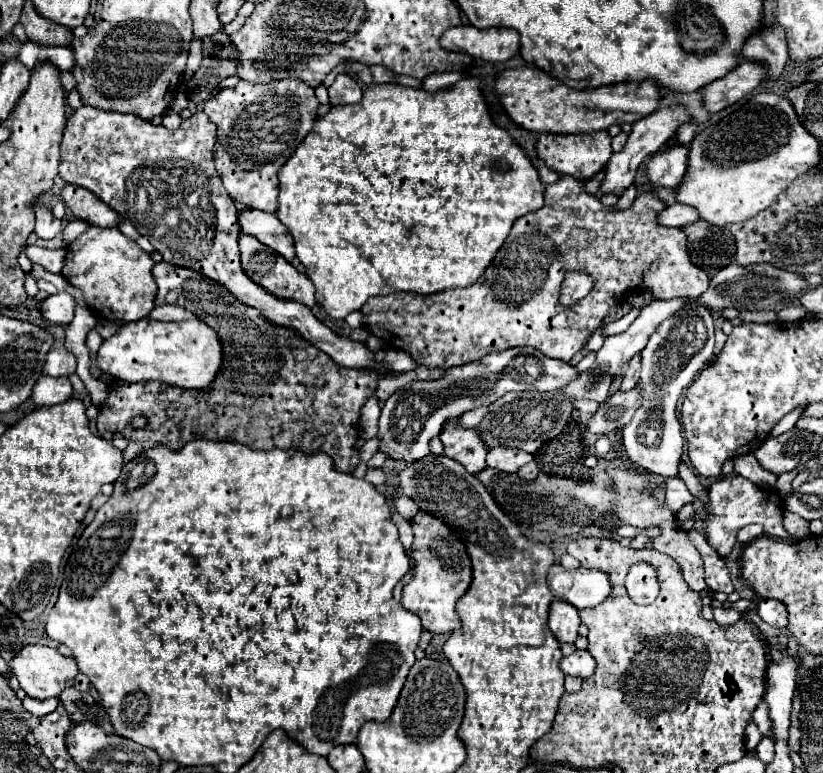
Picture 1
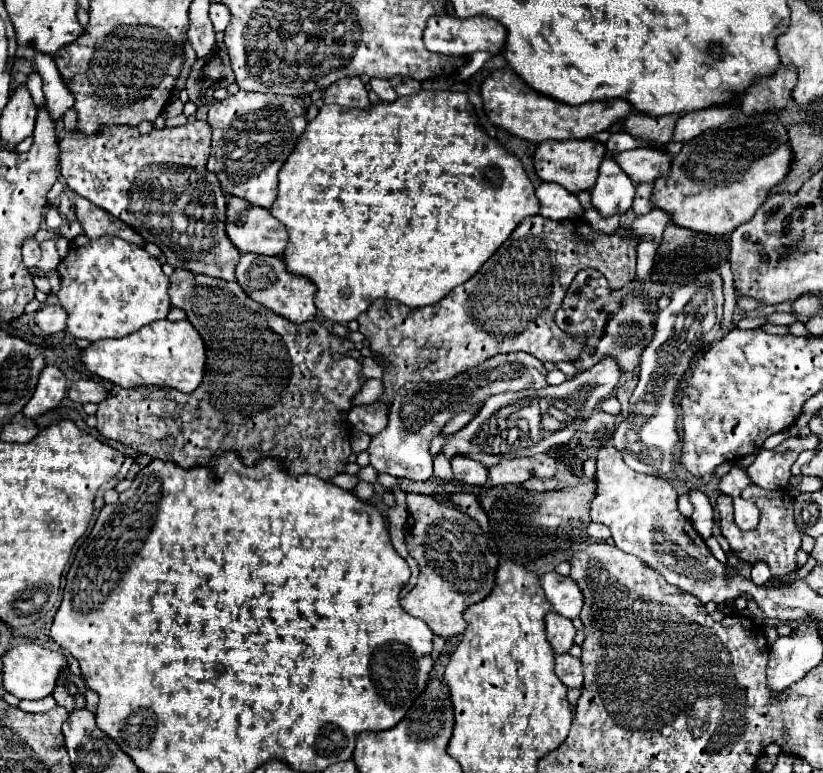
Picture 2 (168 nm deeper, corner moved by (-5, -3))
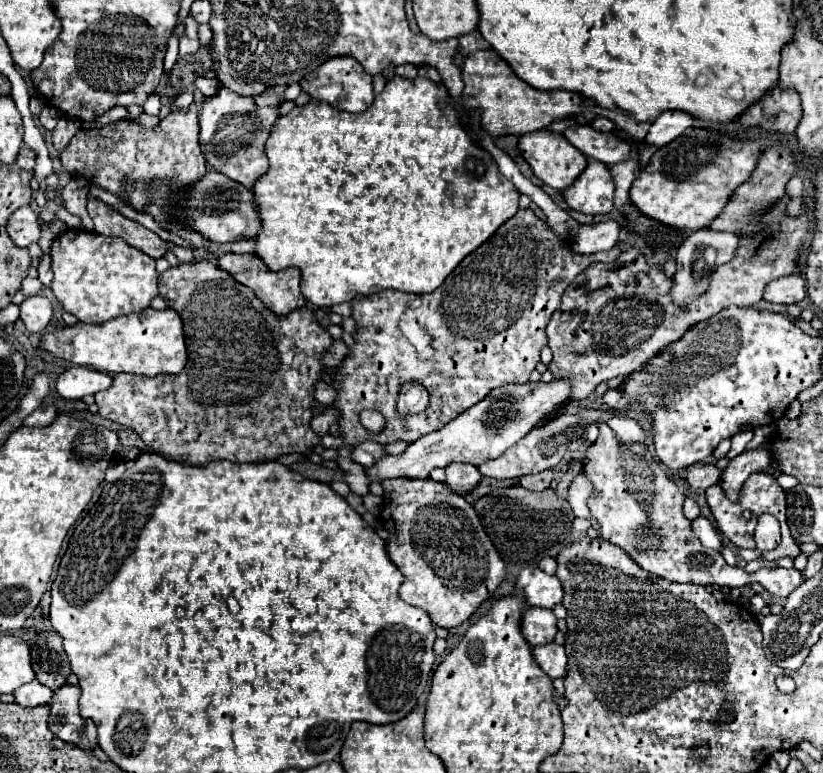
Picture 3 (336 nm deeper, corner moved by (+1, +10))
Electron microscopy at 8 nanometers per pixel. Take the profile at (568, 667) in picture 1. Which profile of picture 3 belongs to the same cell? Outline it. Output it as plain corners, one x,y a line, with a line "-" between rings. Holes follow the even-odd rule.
542,644
534,648
532,652
536,664
550,676
550,678
562,678
566,676
566,654
560,644

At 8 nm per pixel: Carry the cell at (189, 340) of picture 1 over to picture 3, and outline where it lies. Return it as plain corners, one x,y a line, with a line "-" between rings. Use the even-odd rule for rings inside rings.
146,308
142,312
124,314
112,318
102,324
82,324
64,326
62,330
48,332
40,338
40,348
48,350
60,360
70,364
88,366
106,374
142,374
142,376
158,376
158,374
180,374
186,364
186,344
182,332
182,320
170,308
152,310

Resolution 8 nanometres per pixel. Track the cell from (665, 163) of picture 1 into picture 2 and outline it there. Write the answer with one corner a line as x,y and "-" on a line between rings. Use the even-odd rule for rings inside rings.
632,149
624,153
614,153
612,157
634,183
654,183
660,175
668,175
668,171
672,171
672,157
660,149

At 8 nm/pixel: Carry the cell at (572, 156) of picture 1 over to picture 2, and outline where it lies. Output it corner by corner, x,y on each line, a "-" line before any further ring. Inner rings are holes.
570,139
570,141
544,141
534,155
534,169
542,181
562,185
570,193
592,189
598,179
598,167
606,157
606,145
594,139

